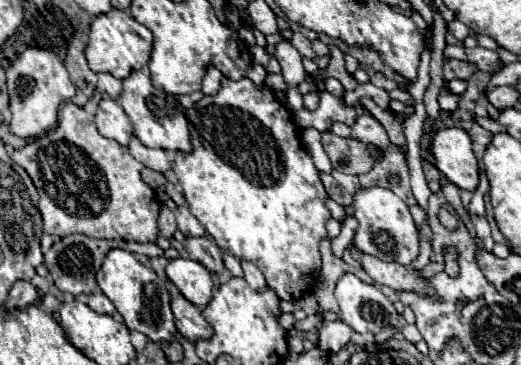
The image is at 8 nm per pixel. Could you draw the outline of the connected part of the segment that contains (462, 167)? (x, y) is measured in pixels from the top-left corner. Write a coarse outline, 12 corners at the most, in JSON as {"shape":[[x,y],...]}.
{"shape":[[459,128],[433,136],[435,168],[461,190],[479,184],[471,136]]}

